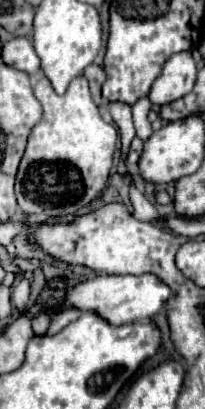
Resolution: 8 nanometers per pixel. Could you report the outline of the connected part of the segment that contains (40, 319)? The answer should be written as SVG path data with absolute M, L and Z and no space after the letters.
M42 309L34 319L32 319L32 327L34 327L34 333L36 335L44 335L48 325L50 325L50 319L52 319L52 313L48 313L46 309Z

